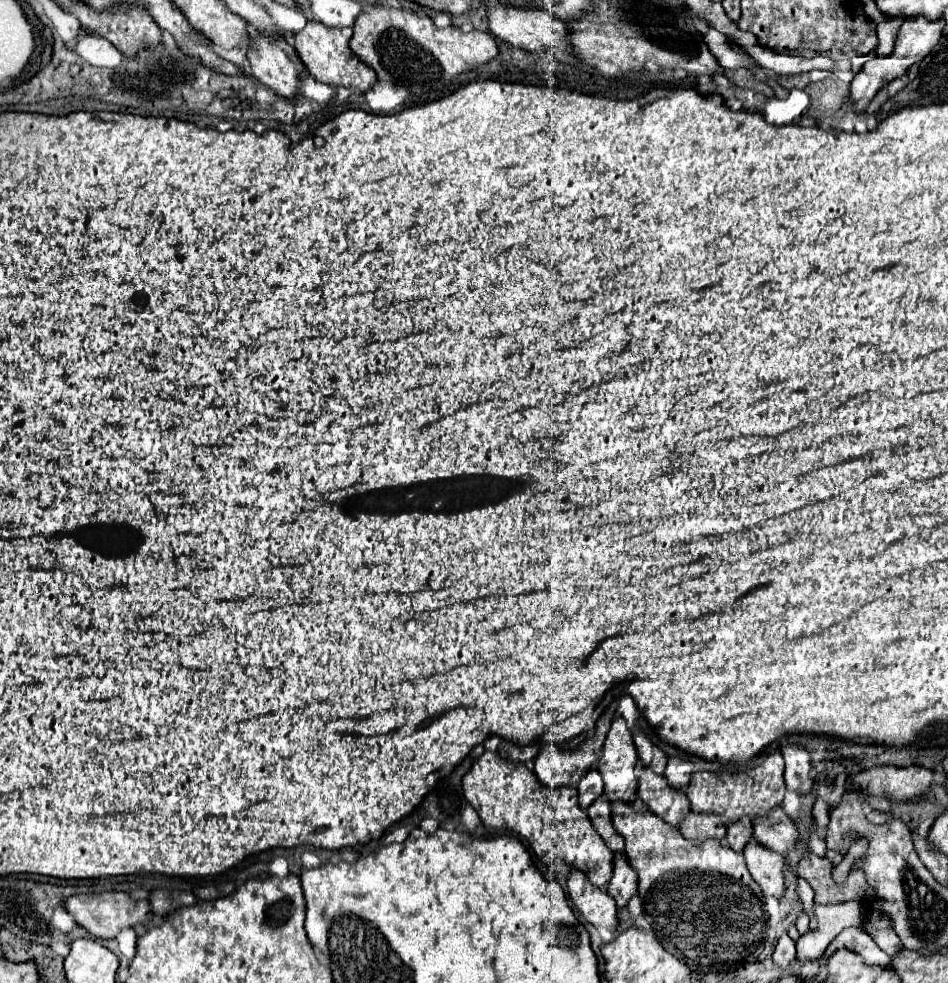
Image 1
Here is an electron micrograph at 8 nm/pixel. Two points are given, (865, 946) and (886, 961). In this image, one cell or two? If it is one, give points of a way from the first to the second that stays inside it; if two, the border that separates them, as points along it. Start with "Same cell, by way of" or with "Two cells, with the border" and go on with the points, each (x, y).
Same cell, by way of (875, 956)

